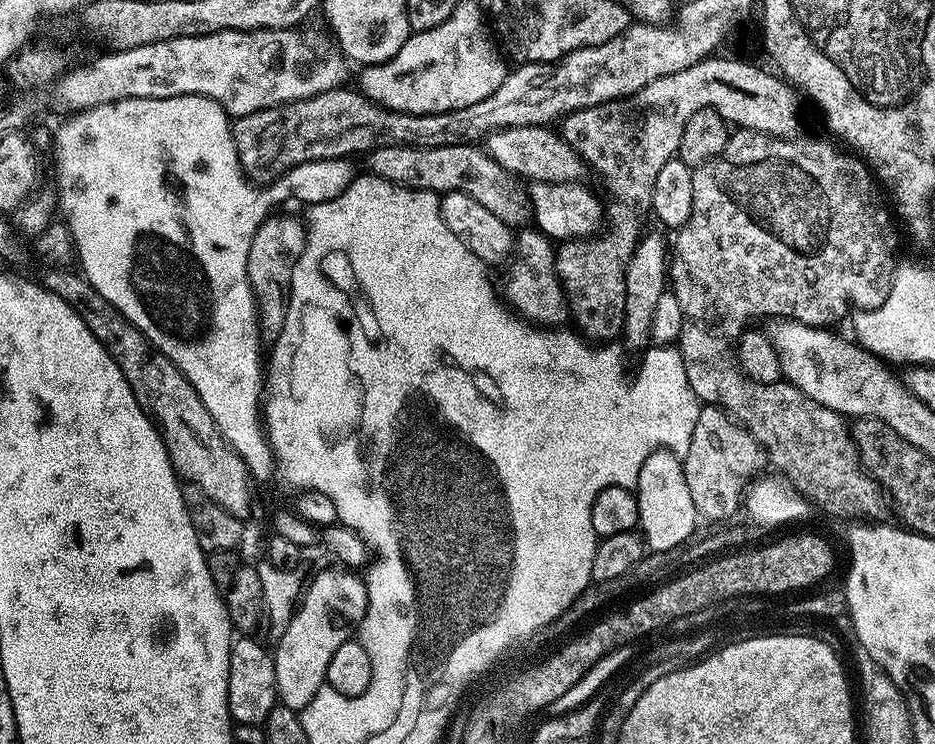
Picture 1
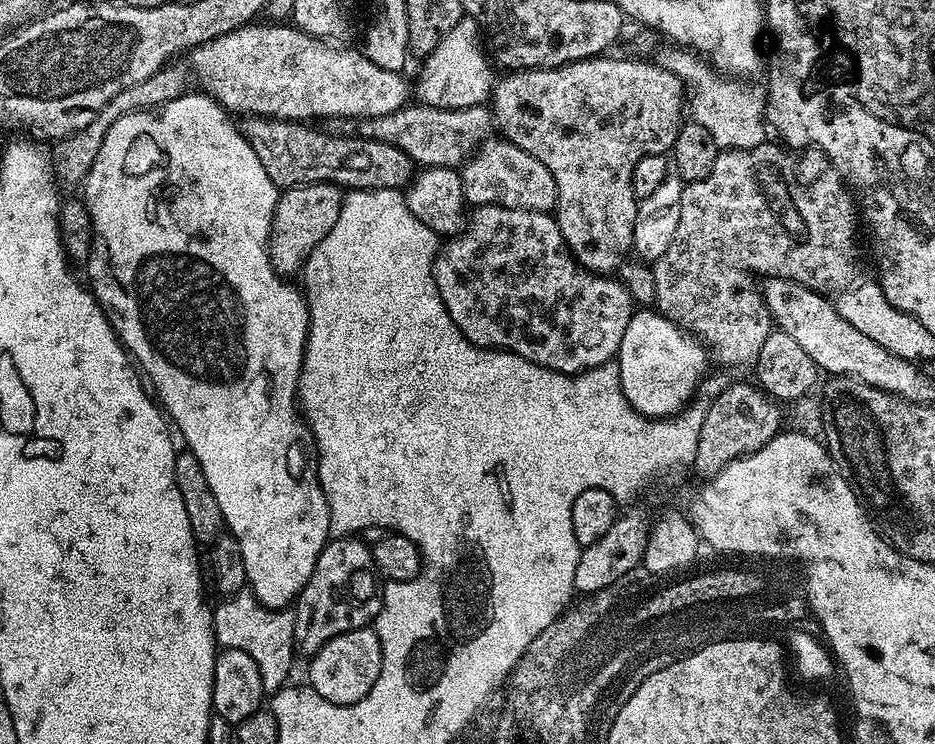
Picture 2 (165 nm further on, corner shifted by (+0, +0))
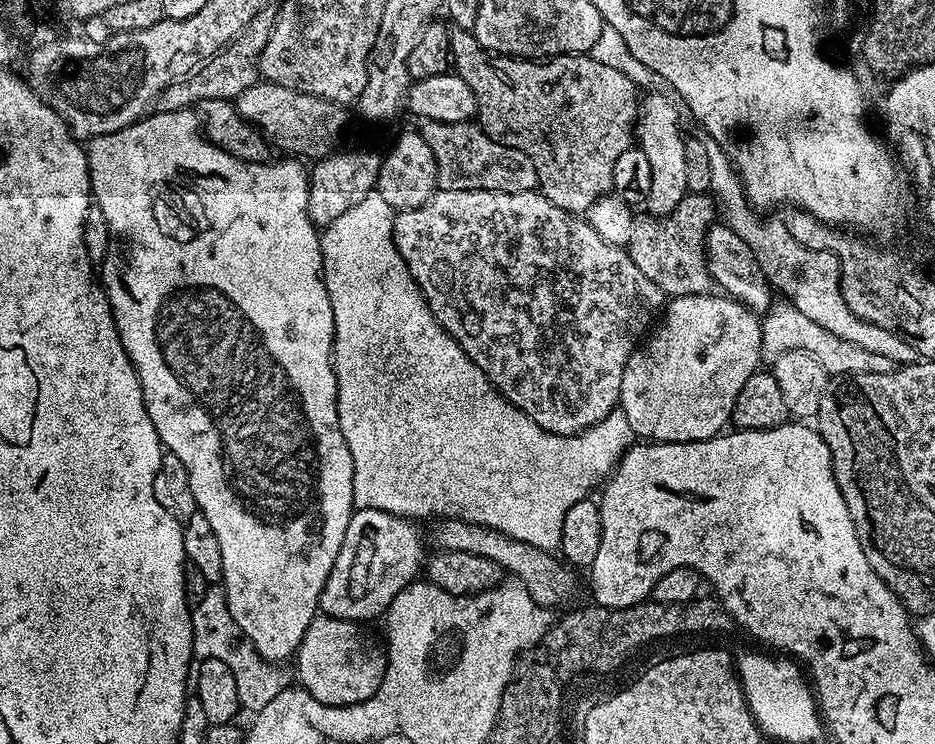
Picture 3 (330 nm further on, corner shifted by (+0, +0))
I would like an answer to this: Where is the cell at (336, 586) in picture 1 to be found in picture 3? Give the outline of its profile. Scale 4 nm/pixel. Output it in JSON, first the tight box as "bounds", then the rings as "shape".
{"bounds":[319,508,426,622],"shape":[[[356,508],[346,526],[346,538],[342,538],[342,550],[338,550],[338,558],[334,558],[334,566],[330,566],[326,586],[322,586],[319,611],[330,618],[357,622],[372,620],[375,616],[383,617],[396,595],[403,588],[409,587],[419,572],[421,575],[422,565],[426,560],[425,541],[420,532],[416,533],[416,528],[412,524],[415,523],[411,519],[389,512],[373,508]]]}

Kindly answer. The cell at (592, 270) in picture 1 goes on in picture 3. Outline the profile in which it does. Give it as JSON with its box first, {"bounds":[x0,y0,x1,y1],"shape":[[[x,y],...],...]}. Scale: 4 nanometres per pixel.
{"bounds":[448,27,638,214],"shape":[[[453,27],[449,31],[448,37],[450,38],[450,50],[452,51],[451,67],[454,69],[455,75],[460,76],[462,82],[466,82],[466,86],[470,86],[470,90],[474,90],[476,116],[480,127],[484,129],[484,133],[494,142],[505,144],[514,150],[522,150],[522,154],[526,154],[526,158],[530,158],[530,162],[534,162],[534,170],[538,174],[538,190],[545,198],[550,202],[554,202],[554,206],[558,206],[562,210],[573,214],[584,214],[587,213],[590,206],[594,206],[594,202],[598,202],[598,198],[607,196],[612,192],[614,162],[618,162],[619,156],[622,155],[622,150],[631,148],[634,144],[636,117],[638,115],[638,89],[633,80],[626,78],[626,74],[622,74],[619,70],[613,70],[611,66],[602,66],[602,62],[594,62],[591,54],[554,56],[537,62],[535,60],[521,60],[514,56],[502,56],[487,52],[476,41],[475,35],[466,28]]]}

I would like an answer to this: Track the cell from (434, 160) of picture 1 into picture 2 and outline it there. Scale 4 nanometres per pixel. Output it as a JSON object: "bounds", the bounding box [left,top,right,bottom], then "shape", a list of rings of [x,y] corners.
{"bounds":[238,116,414,190],"shape":[[[245,116],[239,121],[238,127],[240,133],[246,138],[246,142],[250,142],[250,150],[254,150],[254,154],[258,154],[258,162],[262,162],[262,170],[266,170],[266,174],[270,174],[270,182],[274,182],[277,189],[280,190],[302,186],[303,184],[336,184],[341,190],[355,190],[357,188],[394,188],[400,190],[412,182],[414,165],[411,158],[402,150],[398,150],[398,146],[390,146],[386,142],[369,140],[359,134],[353,134],[353,136],[326,136],[314,129],[316,127],[309,126],[307,123],[294,120],[275,120],[272,116]]]}

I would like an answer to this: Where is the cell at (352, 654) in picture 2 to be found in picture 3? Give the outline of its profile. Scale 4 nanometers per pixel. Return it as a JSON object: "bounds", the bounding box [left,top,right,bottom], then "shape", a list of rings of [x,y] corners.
{"bounds":[294,614,388,708],"shape":[[[317,614],[310,622],[299,648],[294,653],[296,668],[300,671],[299,683],[318,702],[335,708],[361,704],[371,698],[382,686],[388,658],[380,648],[363,632],[355,620],[339,620]]]}

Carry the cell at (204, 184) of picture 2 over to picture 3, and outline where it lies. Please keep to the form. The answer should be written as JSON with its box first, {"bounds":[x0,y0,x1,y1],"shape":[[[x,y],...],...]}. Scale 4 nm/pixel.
{"bounds":[86,110,354,662],"shape":[[[185,110],[183,112],[157,112],[145,115],[136,121],[135,124],[126,126],[117,132],[94,136],[86,144],[86,155],[88,158],[88,178],[90,181],[90,192],[94,197],[94,203],[100,207],[102,214],[106,214],[106,222],[110,226],[110,234],[113,240],[108,247],[106,258],[102,261],[104,276],[102,272],[102,287],[108,296],[108,305],[112,307],[112,317],[116,323],[116,329],[120,335],[122,346],[134,366],[134,370],[140,379],[142,394],[144,395],[144,405],[150,414],[150,422],[154,422],[154,430],[158,434],[161,445],[169,453],[177,455],[182,460],[182,466],[186,468],[189,475],[190,490],[193,492],[194,502],[198,511],[210,522],[210,527],[218,538],[218,546],[222,549],[222,574],[224,579],[222,587],[228,599],[228,609],[234,618],[234,622],[242,630],[245,638],[255,646],[258,654],[264,660],[273,662],[284,662],[284,659],[291,657],[299,648],[310,622],[318,614],[320,606],[320,595],[322,586],[326,586],[326,578],[330,574],[330,566],[334,566],[334,558],[338,558],[338,550],[342,550],[342,538],[346,538],[346,526],[350,522],[354,505],[354,462],[350,458],[350,450],[346,446],[346,438],[342,438],[342,430],[338,426],[338,410],[336,409],[336,372],[332,368],[332,340],[336,337],[334,330],[334,310],[330,306],[328,291],[324,285],[324,256],[320,253],[320,237],[315,224],[313,224],[308,213],[308,173],[299,159],[280,158],[275,162],[267,164],[251,164],[245,160],[234,158],[226,154],[218,146],[214,146],[206,139],[201,127],[200,117],[195,111]]]}

